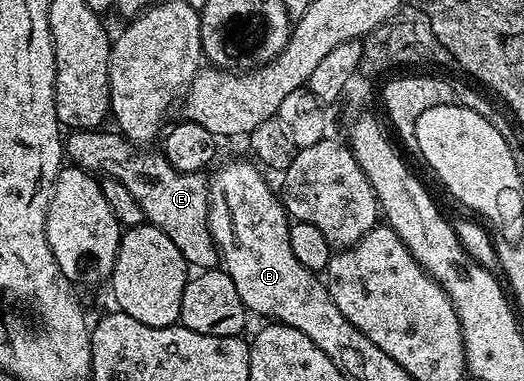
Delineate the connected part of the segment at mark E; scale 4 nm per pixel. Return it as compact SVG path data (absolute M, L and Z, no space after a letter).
M99 128L70 131L65 138L66 157L74 165L96 176L106 176L121 180L121 184L125 184L125 188L129 188L129 192L133 192L133 200L137 200L137 204L141 204L144 219L150 225L161 228L165 232L165 236L169 236L169 240L173 240L173 244L177 244L181 256L192 267L218 267L221 262L219 250L215 247L213 236L207 228L207 208L209 205L208 179L202 173L194 174L193 172L178 170L176 166L169 164L169 160L162 152L155 151L154 154L151 148L143 144L130 142L128 138L124 138L118 132L102 134L103 132Z

